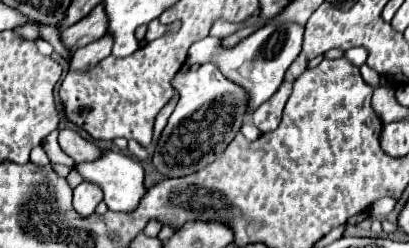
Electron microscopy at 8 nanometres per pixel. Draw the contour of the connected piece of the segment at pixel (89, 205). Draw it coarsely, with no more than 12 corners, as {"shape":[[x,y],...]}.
{"shape":[[83,181],[73,189],[73,207],[81,217],[95,213],[103,191]]}

